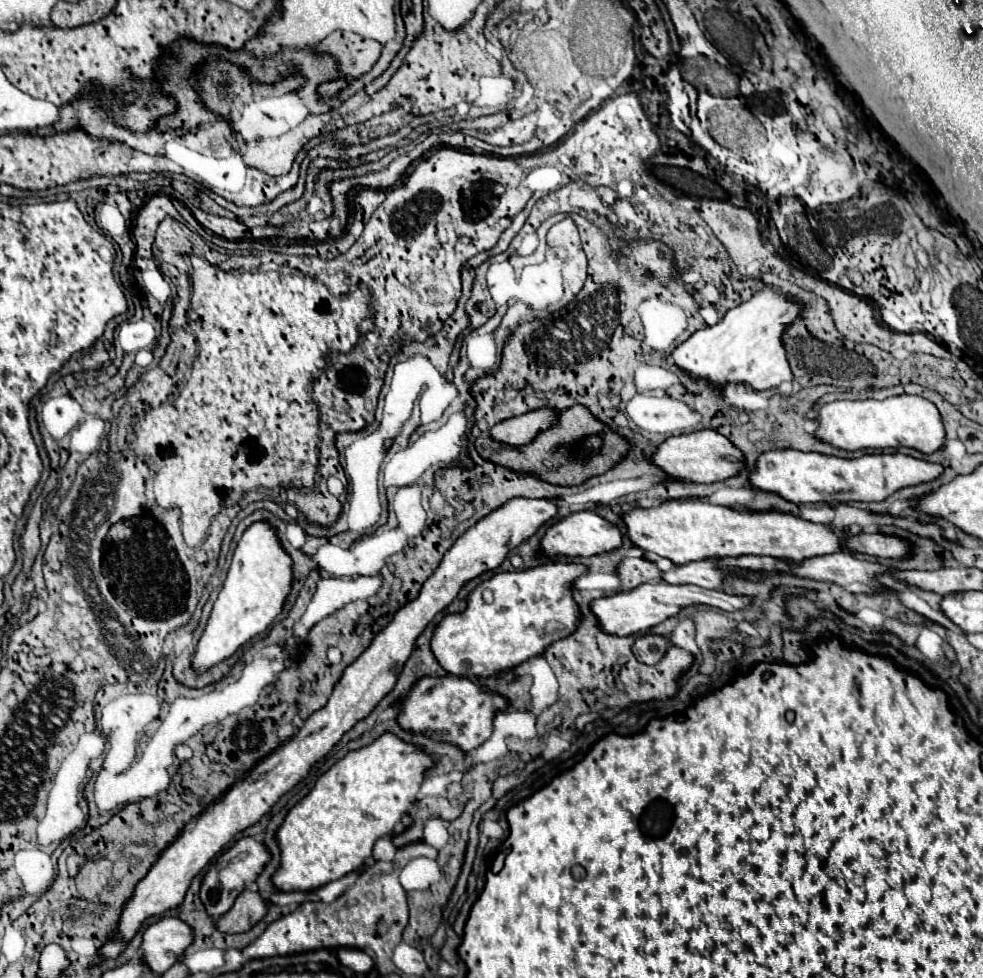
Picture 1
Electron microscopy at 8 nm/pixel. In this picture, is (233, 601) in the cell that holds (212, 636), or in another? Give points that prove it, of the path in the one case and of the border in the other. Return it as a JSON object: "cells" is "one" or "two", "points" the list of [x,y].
{"cells":"one","points":[[224,617]]}

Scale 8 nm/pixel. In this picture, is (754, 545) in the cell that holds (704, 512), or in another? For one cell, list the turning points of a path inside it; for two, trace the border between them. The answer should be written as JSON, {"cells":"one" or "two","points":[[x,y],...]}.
{"cells":"one","points":[[737,541]]}

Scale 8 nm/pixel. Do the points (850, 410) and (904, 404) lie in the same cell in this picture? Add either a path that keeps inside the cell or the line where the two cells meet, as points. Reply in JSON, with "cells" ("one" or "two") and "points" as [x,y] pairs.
{"cells":"one","points":[[877,409]]}

